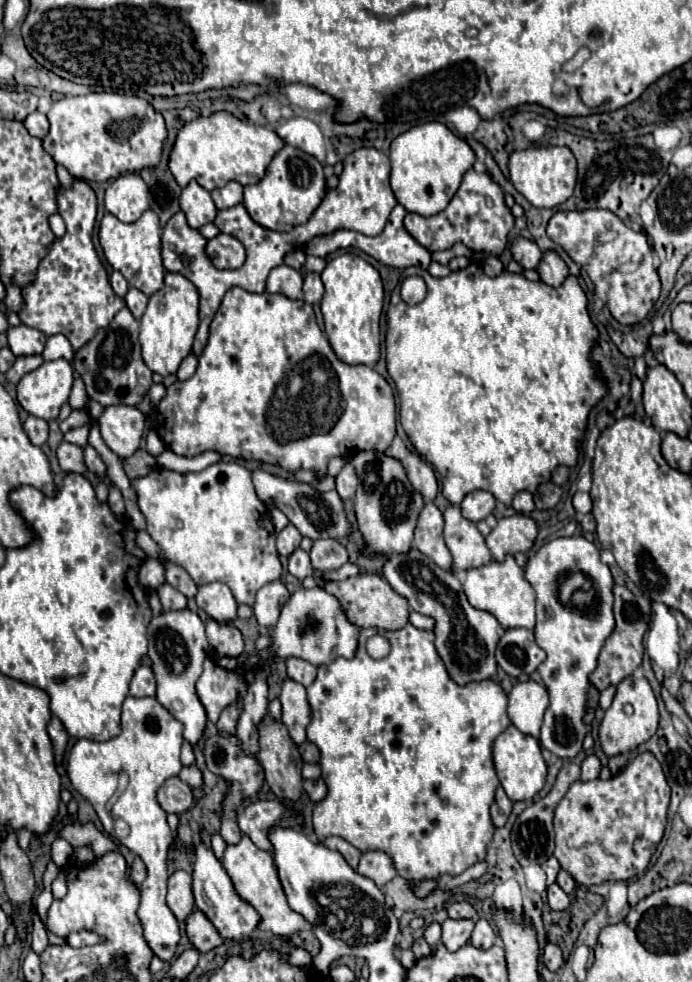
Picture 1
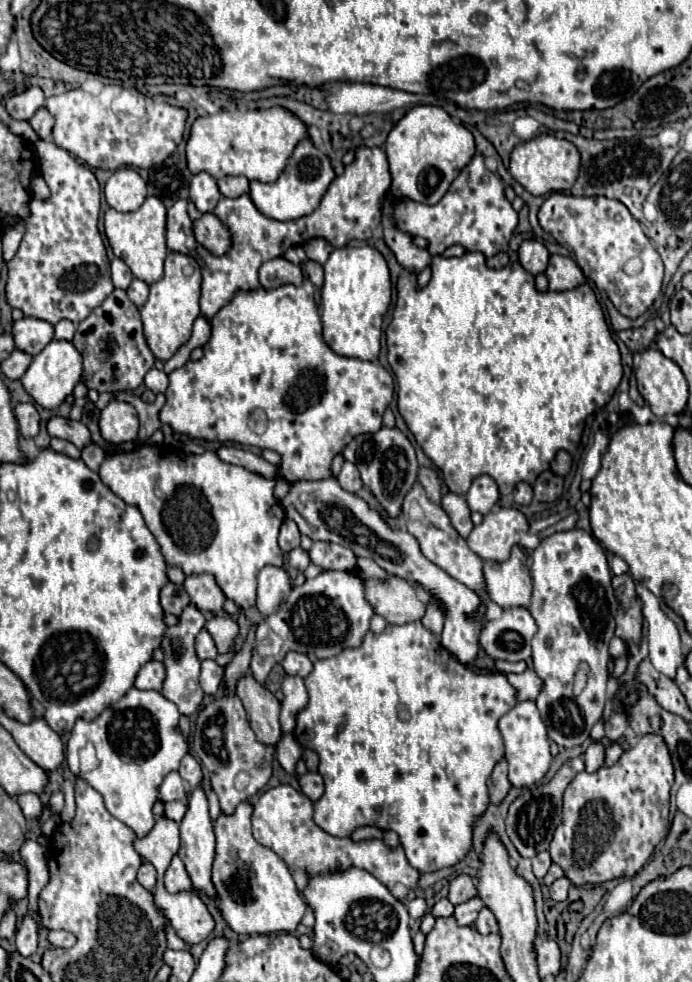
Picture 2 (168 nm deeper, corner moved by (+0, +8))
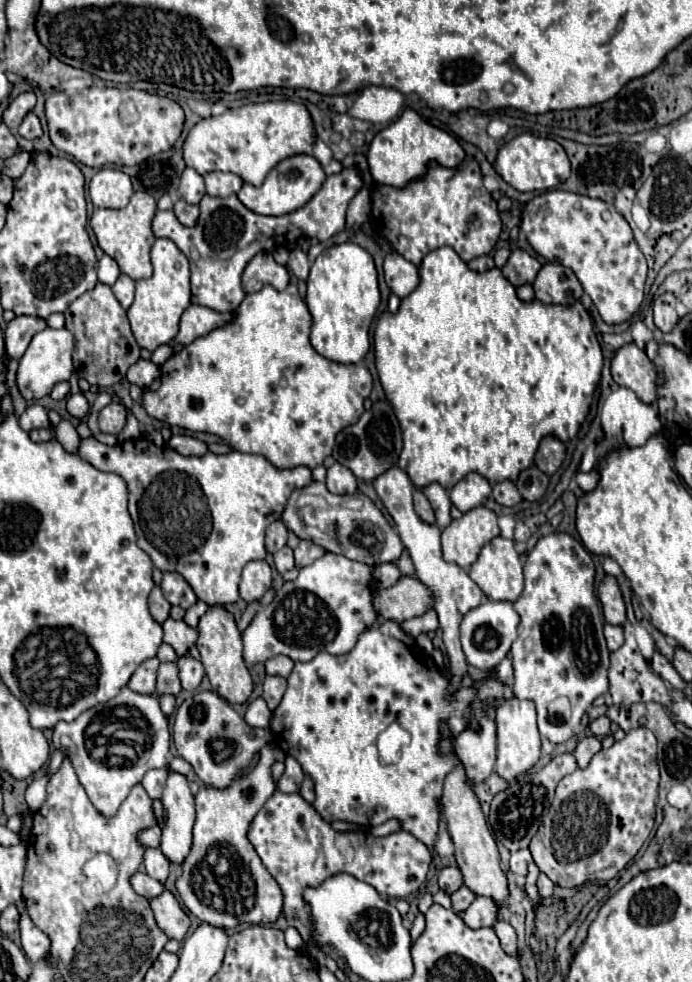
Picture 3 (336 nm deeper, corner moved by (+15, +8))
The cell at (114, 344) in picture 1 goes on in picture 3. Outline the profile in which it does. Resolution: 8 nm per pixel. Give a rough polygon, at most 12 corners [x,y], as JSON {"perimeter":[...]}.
{"perimeter":[[105,283],[65,311],[79,379],[101,389],[139,361]]}

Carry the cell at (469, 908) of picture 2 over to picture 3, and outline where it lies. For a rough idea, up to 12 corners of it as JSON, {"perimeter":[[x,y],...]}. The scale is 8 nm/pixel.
{"perimeter":[[463,885],[451,895],[451,909],[463,911],[475,895]]}

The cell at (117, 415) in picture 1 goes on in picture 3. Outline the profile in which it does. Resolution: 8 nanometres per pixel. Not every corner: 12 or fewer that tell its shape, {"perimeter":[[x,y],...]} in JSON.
{"perimeter":[[111,403],[99,413],[99,429],[117,435],[125,425],[125,405]]}

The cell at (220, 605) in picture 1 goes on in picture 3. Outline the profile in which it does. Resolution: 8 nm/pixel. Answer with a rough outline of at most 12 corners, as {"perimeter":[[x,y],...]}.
{"perimeter":[[163,573],[159,585],[171,605],[189,609],[195,591],[177,573]]}

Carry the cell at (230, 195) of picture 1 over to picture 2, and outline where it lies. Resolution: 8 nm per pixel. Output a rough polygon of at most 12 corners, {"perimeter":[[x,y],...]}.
{"perimeter":[[242,175],[218,181],[224,197],[248,193],[250,181]]}

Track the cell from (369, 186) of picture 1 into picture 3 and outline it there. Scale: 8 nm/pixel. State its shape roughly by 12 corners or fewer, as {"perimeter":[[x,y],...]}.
{"perimeter":[[363,171],[329,175],[301,209],[263,217],[205,195],[197,227],[157,211],[191,261],[191,303],[229,313],[261,251],[345,229]]}

